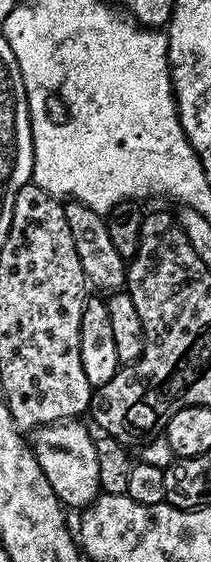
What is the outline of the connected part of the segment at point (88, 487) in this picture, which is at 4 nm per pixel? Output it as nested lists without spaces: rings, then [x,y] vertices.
[[[76,419],[55,421],[53,425],[41,425],[34,433],[34,452],[42,467],[42,475],[46,475],[60,504],[75,511],[87,509],[102,492],[98,479],[96,443],[93,434],[88,434],[87,427],[80,423]]]

